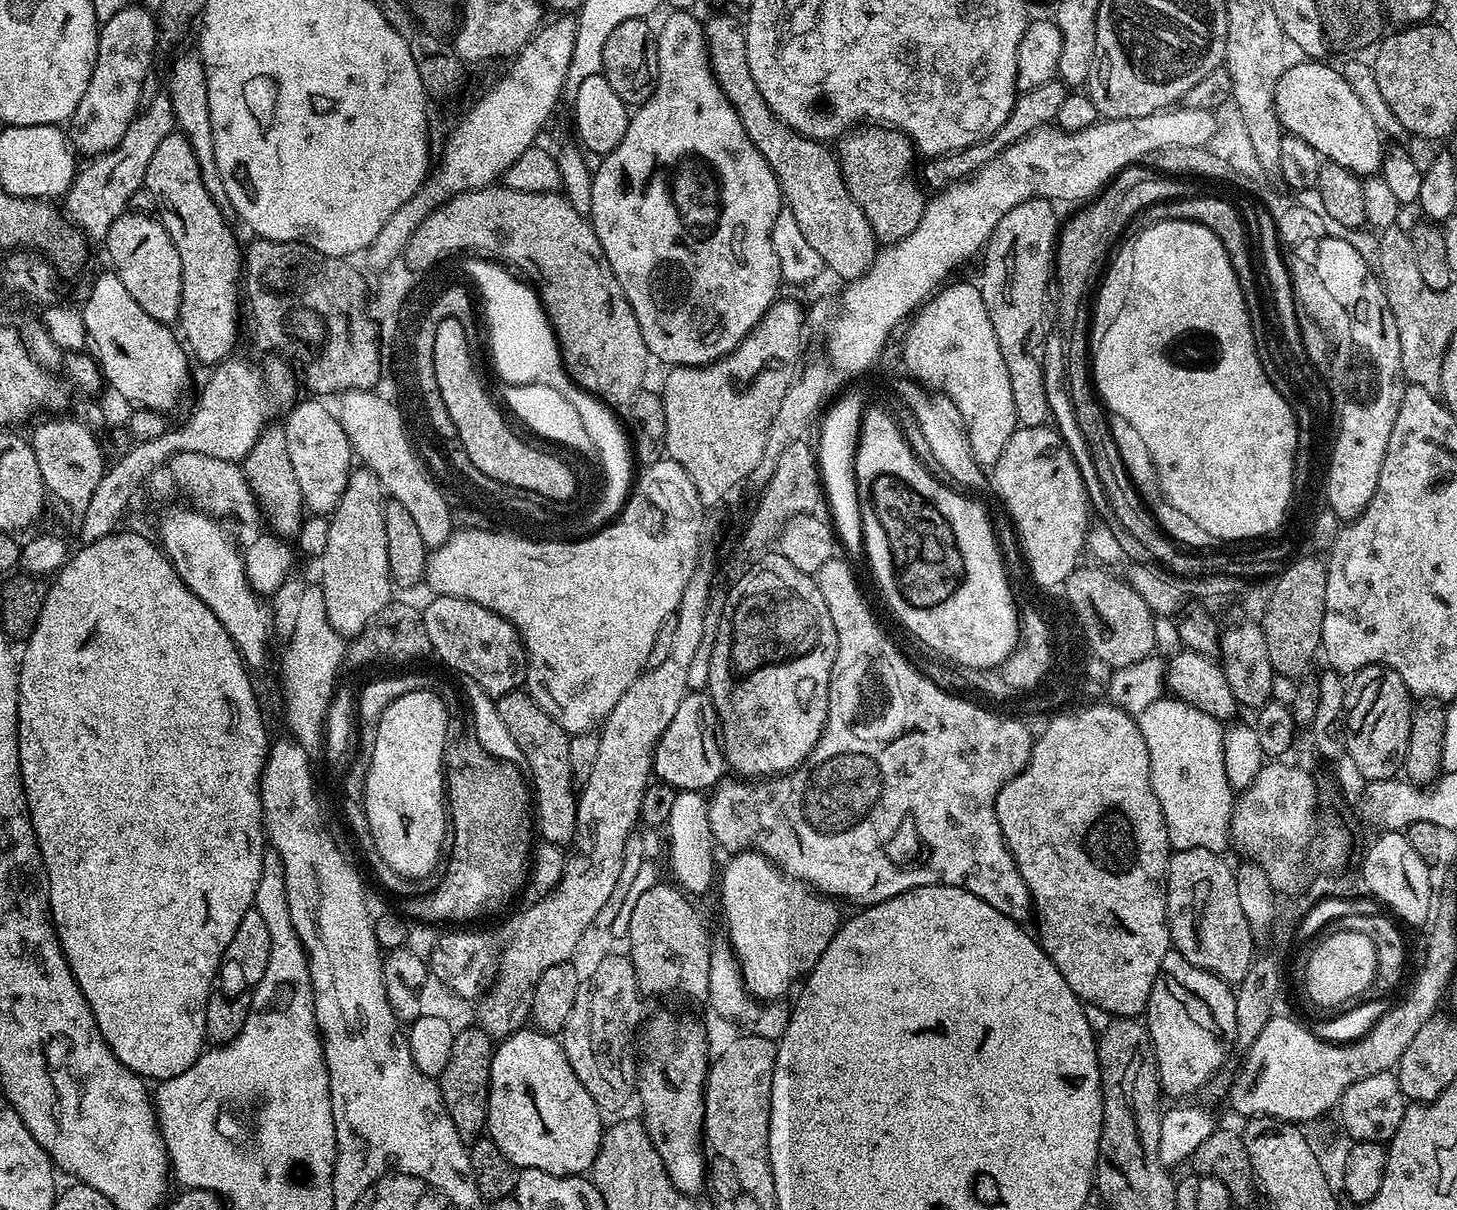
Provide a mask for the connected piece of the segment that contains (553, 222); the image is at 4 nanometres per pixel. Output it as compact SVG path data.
M489 186L451 196L420 223L418 230L414 230L402 260L414 271L424 272L434 267L440 257L452 256L455 252L472 252L468 254L507 266L517 273L524 272L520 274L539 296L540 304L548 315L570 379L613 409L620 410L623 404L624 407L631 405L633 398L645 387L644 375L650 363L648 347L642 338L638 318L634 318L630 302L622 286L618 286L614 270L610 270L610 262L591 223L584 214L574 210L565 195L556 190L523 192L503 186Z

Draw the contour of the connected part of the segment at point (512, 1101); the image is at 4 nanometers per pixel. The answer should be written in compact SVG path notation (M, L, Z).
M532 1026L519 1028L515 1034L499 1041L492 1053L488 1091L487 1135L506 1154L517 1169L533 1168L551 1176L579 1176L591 1169L604 1136L605 1121L600 1121L602 1109L586 1094L586 1086L578 1082L574 1066L564 1053L564 1045L555 1035Z

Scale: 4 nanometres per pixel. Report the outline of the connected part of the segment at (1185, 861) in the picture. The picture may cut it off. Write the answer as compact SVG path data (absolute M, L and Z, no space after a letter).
M1201 848L1173 851L1169 855L1168 889L1166 890L1168 929L1172 935L1172 948L1180 952L1182 958L1222 977L1228 983L1239 984L1254 961L1254 953L1252 954L1254 937L1246 922L1246 914L1242 914L1233 865L1228 865L1224 858L1221 853Z

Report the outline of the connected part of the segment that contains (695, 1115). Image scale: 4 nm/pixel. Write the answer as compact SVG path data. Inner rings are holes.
M656 1016L643 1025L638 1036L638 1100L644 1111L642 1123L679 1192L700 1194L706 1188L706 1141L704 1139L704 1083L708 1081L708 1036L690 1017Z

